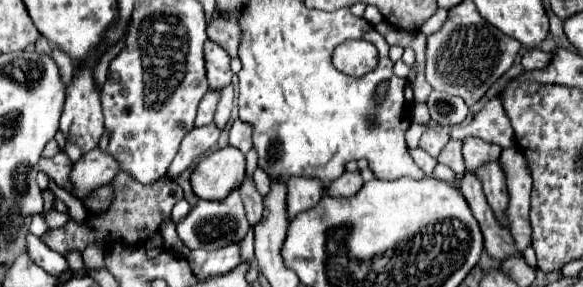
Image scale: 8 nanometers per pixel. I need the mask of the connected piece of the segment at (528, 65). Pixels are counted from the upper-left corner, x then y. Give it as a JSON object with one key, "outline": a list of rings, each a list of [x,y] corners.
{"outline":[[[531,48],[531,50],[527,50],[527,52],[523,54],[521,64],[523,64],[523,68],[525,68],[525,70],[537,70],[537,68],[547,66],[547,64],[549,64],[549,60],[551,60],[551,54],[541,52],[539,48]]]}

